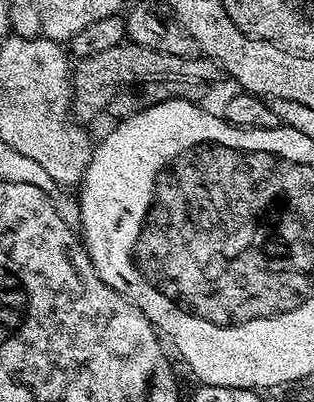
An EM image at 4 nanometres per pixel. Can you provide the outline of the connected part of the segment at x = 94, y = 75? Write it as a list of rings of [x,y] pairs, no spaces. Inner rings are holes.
[[[124,43],[117,47],[109,47],[109,51],[101,51],[92,57],[84,57],[74,66],[70,74],[73,90],[73,113],[80,122],[88,123],[98,113],[106,110],[107,101],[113,99],[121,90],[134,86],[136,83],[150,83],[156,79],[201,79],[215,83],[221,77],[221,70],[216,61],[210,61],[202,55],[174,57],[161,51],[153,51],[149,47],[141,47]],[[135,81],[135,82],[134,82]],[[76,113],[76,115],[75,115]],[[79,117],[80,118],[79,118]]]

